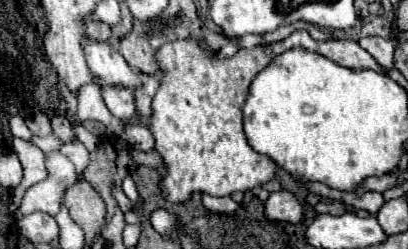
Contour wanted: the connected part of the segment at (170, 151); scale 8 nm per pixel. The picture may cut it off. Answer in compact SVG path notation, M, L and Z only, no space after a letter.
M305 30L293 32L287 40L271 44L273 48L241 48L233 58L217 58L203 52L197 40L167 42L157 52L157 60L165 78L159 92L153 98L153 116L149 120L151 132L157 140L157 152L167 164L163 178L163 194L171 202L187 202L193 192L205 192L211 196L229 196L233 192L249 192L277 174L277 164L255 152L243 132L243 104L249 94L253 78L269 66L269 62L293 48L303 48L329 58L345 68L367 68L379 74L387 74L377 60L363 50L357 42L327 40L317 42Z

